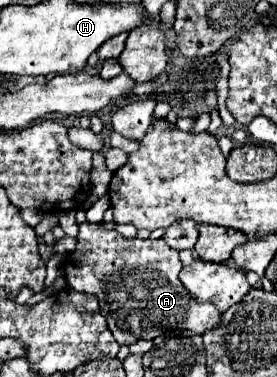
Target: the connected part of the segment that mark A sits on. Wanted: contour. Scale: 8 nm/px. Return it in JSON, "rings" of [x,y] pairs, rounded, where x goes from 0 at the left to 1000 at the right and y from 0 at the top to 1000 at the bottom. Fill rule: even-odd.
{"rings":[[[285,594],[278,658],[242,674],[227,716],[256,769],[336,780],[357,801],[357,817],[386,849],[386,865],[430,912],[487,912],[495,902],[538,902],[581,891],[588,875],[690,875],[704,886],[740,886],[769,870],[791,870],[798,828],[762,801],[704,801],[675,785],[675,769],[646,748],[646,721],[661,711],[646,690],[646,668],[610,658],[581,631],[574,637],[502,637],[451,631],[415,605],[386,605],[379,594]]]}

